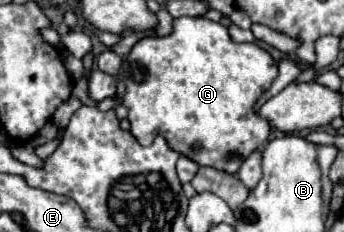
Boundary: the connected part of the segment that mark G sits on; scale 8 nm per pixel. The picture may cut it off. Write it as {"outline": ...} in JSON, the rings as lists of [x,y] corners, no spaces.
{"outline":[[[181,16],[173,20],[173,32],[169,36],[145,36],[141,38],[123,62],[125,96],[123,104],[129,108],[131,134],[149,146],[151,140],[161,134],[171,148],[183,156],[191,156],[201,166],[215,166],[219,170],[235,174],[243,160],[267,142],[269,124],[263,124],[261,116],[253,112],[255,100],[277,78],[277,62],[273,56],[257,44],[237,44],[231,40],[229,30],[205,16]]]}

